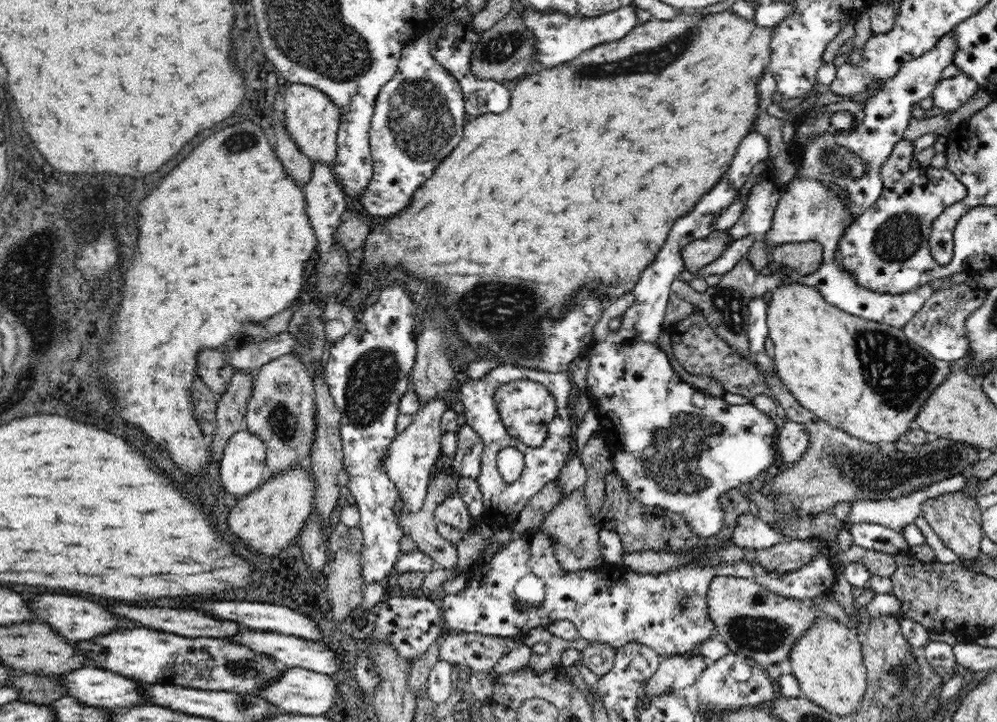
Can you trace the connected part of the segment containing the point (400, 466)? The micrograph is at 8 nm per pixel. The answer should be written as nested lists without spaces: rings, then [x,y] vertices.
[[[436,397],[424,403],[424,408],[420,408],[420,411],[413,415],[412,424],[404,432],[396,435],[383,456],[381,467],[400,491],[403,512],[418,512],[425,504],[431,473],[435,469],[434,464],[442,455],[441,436],[443,432],[440,429],[440,421],[446,411],[448,408],[442,397]]]

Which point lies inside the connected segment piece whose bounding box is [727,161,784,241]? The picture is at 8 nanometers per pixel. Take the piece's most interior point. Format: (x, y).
(763, 197)

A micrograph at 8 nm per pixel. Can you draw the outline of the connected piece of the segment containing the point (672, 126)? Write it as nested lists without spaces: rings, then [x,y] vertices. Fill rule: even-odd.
[[[730,10],[706,15],[699,11],[677,12],[670,20],[651,18],[647,22],[644,22],[644,24],[638,24],[626,34],[624,38],[594,46],[594,48],[581,52],[578,55],[578,58],[574,58],[574,60],[571,60],[570,62],[558,65],[557,67],[555,66],[555,68],[552,69],[542,69],[538,72],[522,76],[518,79],[516,86],[514,86],[514,90],[510,92],[510,104],[508,108],[501,113],[486,113],[471,118],[463,128],[463,135],[460,142],[458,142],[458,146],[456,146],[446,158],[439,162],[439,165],[436,166],[436,170],[434,170],[434,174],[432,174],[430,178],[427,178],[426,182],[422,183],[422,186],[418,187],[418,190],[414,192],[412,200],[410,200],[410,204],[406,206],[406,210],[402,210],[400,214],[394,214],[392,218],[388,218],[386,223],[380,223],[369,231],[366,240],[364,240],[365,249],[363,250],[363,265],[367,266],[369,271],[375,271],[376,268],[384,269],[385,266],[397,265],[400,268],[404,268],[406,274],[412,274],[412,276],[416,276],[416,278],[430,280],[432,284],[440,286],[440,288],[442,288],[440,292],[444,292],[444,294],[442,294],[440,306],[446,310],[446,314],[448,314],[450,320],[454,322],[456,330],[460,332],[460,336],[464,338],[464,343],[466,343],[467,346],[482,347],[484,349],[488,348],[490,351],[496,351],[496,348],[510,348],[510,346],[513,346],[513,348],[519,348],[519,350],[520,348],[523,348],[523,350],[527,350],[530,355],[536,355],[536,357],[538,357],[538,348],[540,347],[536,347],[536,342],[538,342],[536,341],[536,338],[538,337],[536,337],[535,330],[537,329],[540,316],[546,312],[544,308],[552,308],[552,310],[548,310],[547,315],[551,316],[554,321],[559,319],[562,317],[562,312],[564,312],[564,310],[560,310],[560,308],[562,308],[562,306],[568,302],[568,298],[572,296],[570,292],[578,290],[580,286],[590,286],[591,292],[597,292],[599,296],[609,298],[609,301],[612,302],[616,298],[619,298],[619,296],[632,292],[634,286],[636,286],[640,279],[642,271],[646,270],[646,268],[656,260],[660,248],[662,248],[666,242],[668,232],[670,232],[673,227],[672,224],[675,223],[674,220],[692,212],[692,209],[698,204],[698,200],[700,200],[704,194],[708,194],[708,192],[718,184],[718,180],[727,172],[729,169],[728,166],[731,165],[730,162],[732,162],[732,158],[734,158],[734,154],[736,154],[736,150],[738,150],[738,146],[740,146],[740,142],[742,142],[742,138],[754,130],[752,124],[754,124],[756,114],[758,114],[758,94],[756,94],[756,90],[754,90],[754,86],[756,86],[754,82],[759,80],[761,75],[766,71],[767,64],[770,62],[769,44],[770,40],[772,40],[772,36],[774,36],[774,27],[762,27],[754,21],[754,18],[747,21],[745,18],[739,17]],[[492,286],[496,286],[498,290],[534,290],[534,292],[478,292],[478,290],[492,290]]]

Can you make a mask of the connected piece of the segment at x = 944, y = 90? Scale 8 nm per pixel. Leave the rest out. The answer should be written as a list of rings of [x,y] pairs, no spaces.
[[[964,72],[952,78],[941,78],[931,94],[933,106],[943,114],[954,115],[966,100],[970,99],[980,86]]]

